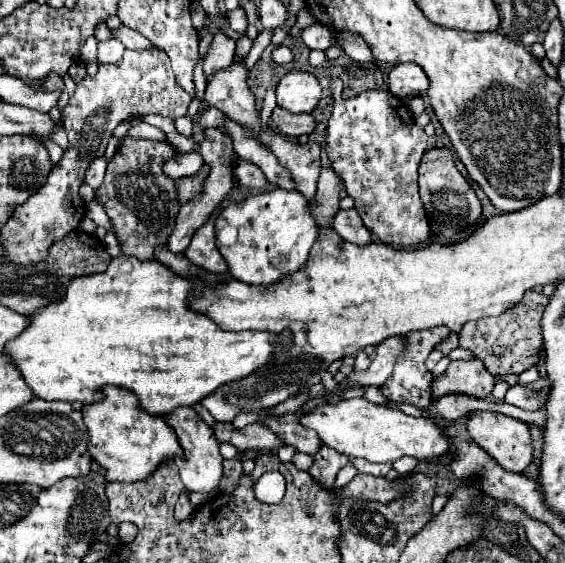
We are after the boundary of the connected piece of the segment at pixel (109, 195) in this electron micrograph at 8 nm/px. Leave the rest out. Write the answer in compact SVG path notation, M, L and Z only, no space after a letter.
M123 139L123 145L107 163L105 181L95 189L95 197L103 203L123 255L133 255L139 261L153 259L155 247L165 245L179 211L175 179L167 177L161 167L177 151L167 141Z

